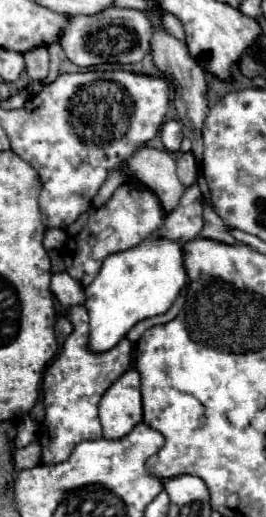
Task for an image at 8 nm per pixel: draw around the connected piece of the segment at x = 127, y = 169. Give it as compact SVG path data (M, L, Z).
M140 147L120 169L112 169L112 173L108 173L108 179L104 181L98 195L94 197L94 207L102 207L108 201L108 197L112 197L112 193L120 187L120 181L124 181L124 177L132 177L140 181L142 185L148 185L148 189L152 189L152 193L156 193L158 199L162 201L162 207L166 213L178 205L184 193L184 185L178 181L178 175L176 175L176 161L173 154L160 151L160 149L152 149L152 147Z

